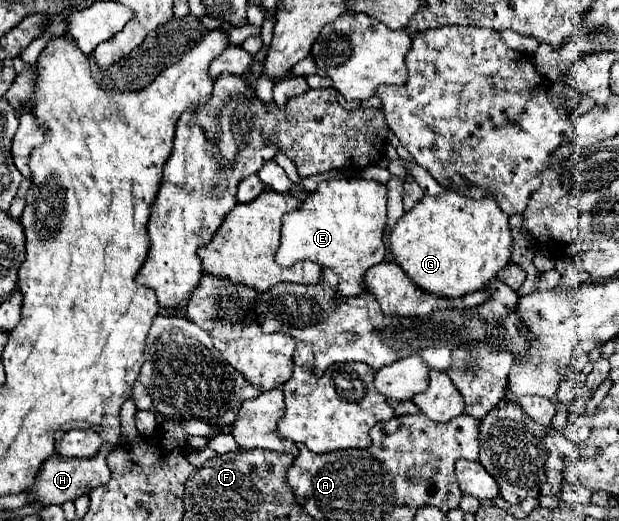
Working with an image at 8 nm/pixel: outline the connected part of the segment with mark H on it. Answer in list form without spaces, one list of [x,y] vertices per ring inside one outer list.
[[[102,445],[98,455],[92,457],[92,459],[64,459],[64,457],[58,457],[58,455],[48,457],[42,463],[32,487],[26,491],[28,501],[32,505],[62,505],[66,501],[74,501],[80,495],[88,495],[88,491],[92,491],[92,487],[108,483],[110,471],[108,471],[108,465],[106,465],[106,457],[108,457],[110,451],[112,451],[110,445]]]

